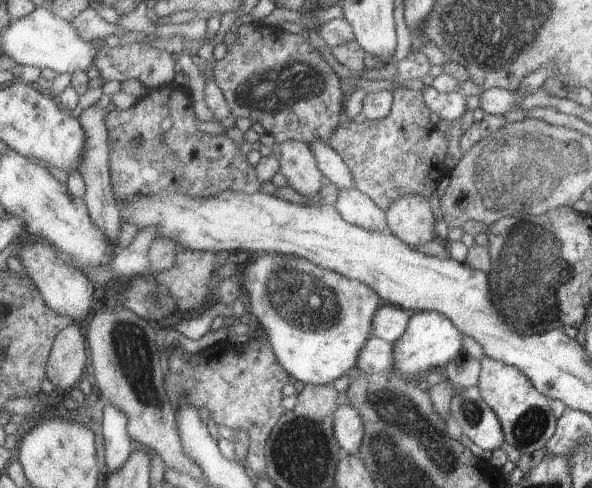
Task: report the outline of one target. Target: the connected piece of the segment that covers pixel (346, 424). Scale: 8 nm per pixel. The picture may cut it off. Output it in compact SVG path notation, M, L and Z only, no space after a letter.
M343 405L334 413L333 433L342 453L358 455L364 441L364 418L353 407Z

